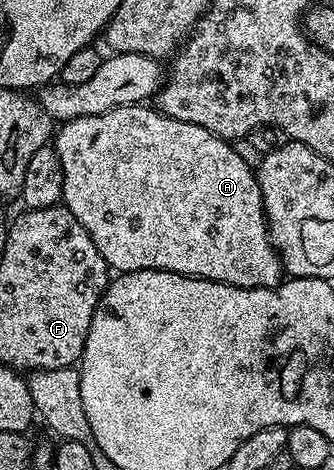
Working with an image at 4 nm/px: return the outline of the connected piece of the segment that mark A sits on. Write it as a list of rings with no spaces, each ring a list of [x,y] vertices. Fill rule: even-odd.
[[[148,105],[120,106],[111,112],[103,112],[95,116],[73,118],[64,123],[56,131],[55,149],[63,164],[63,205],[69,210],[79,224],[89,234],[95,248],[103,256],[103,260],[117,272],[131,270],[151,270],[160,268],[171,270],[176,274],[187,274],[195,278],[206,278],[212,282],[222,282],[232,286],[276,286],[282,281],[283,267],[281,256],[269,241],[269,223],[265,221],[265,205],[257,176],[252,165],[245,163],[245,158],[237,150],[232,150],[230,143],[213,134],[207,128],[199,128],[195,124],[187,124],[183,120],[175,120],[160,112],[149,114]]]

